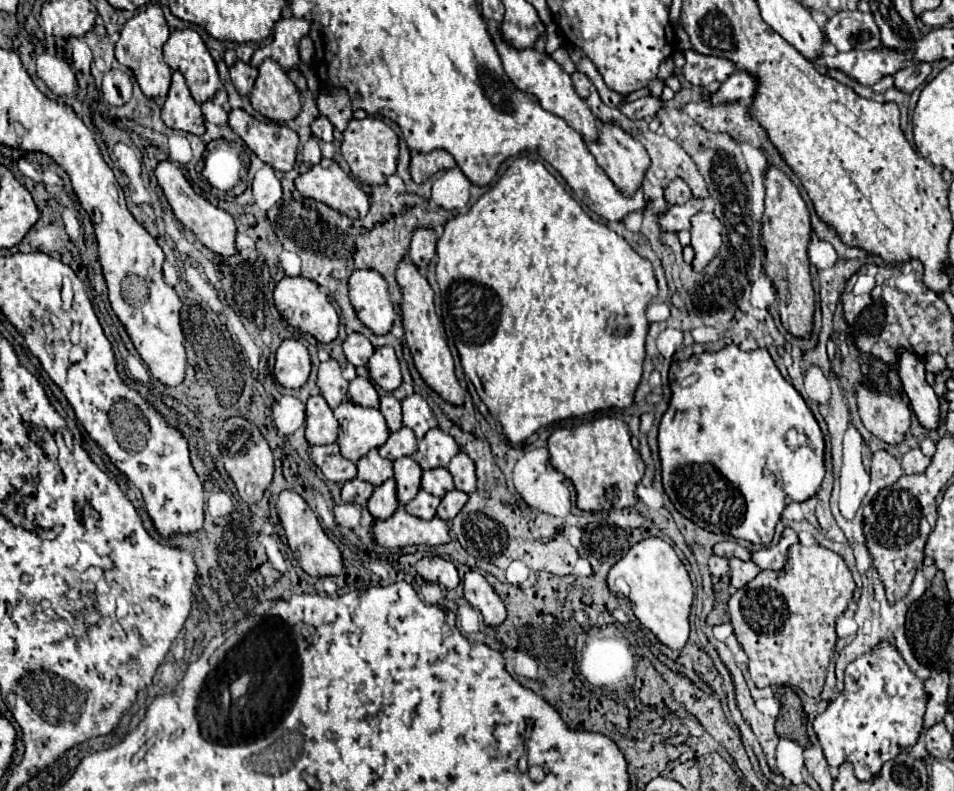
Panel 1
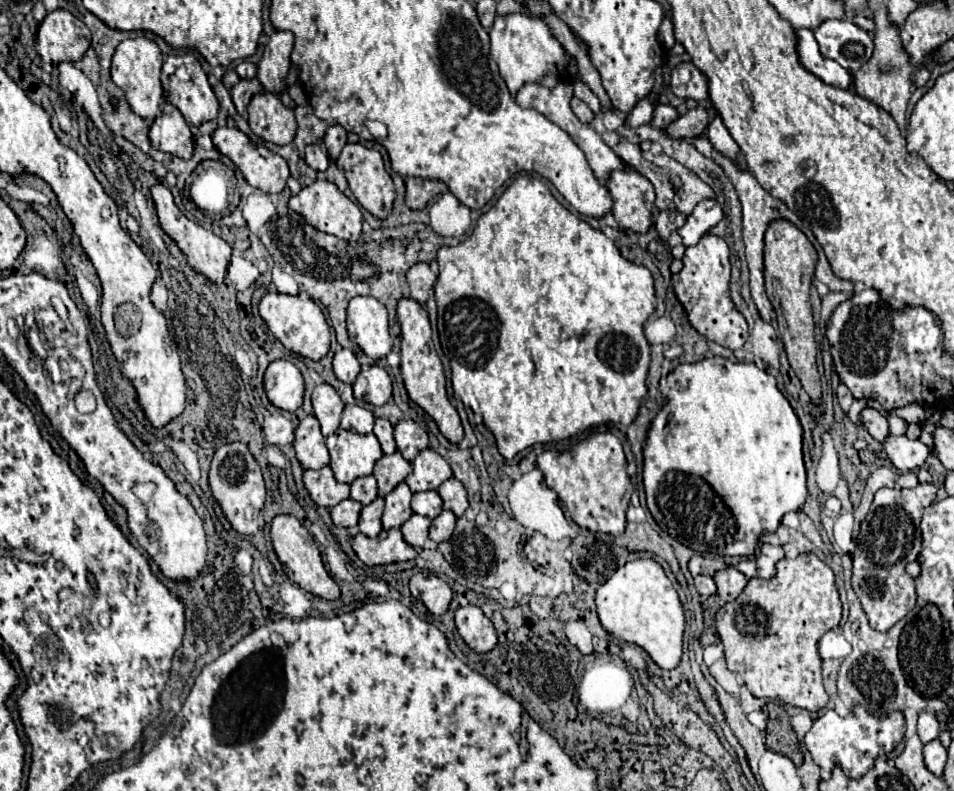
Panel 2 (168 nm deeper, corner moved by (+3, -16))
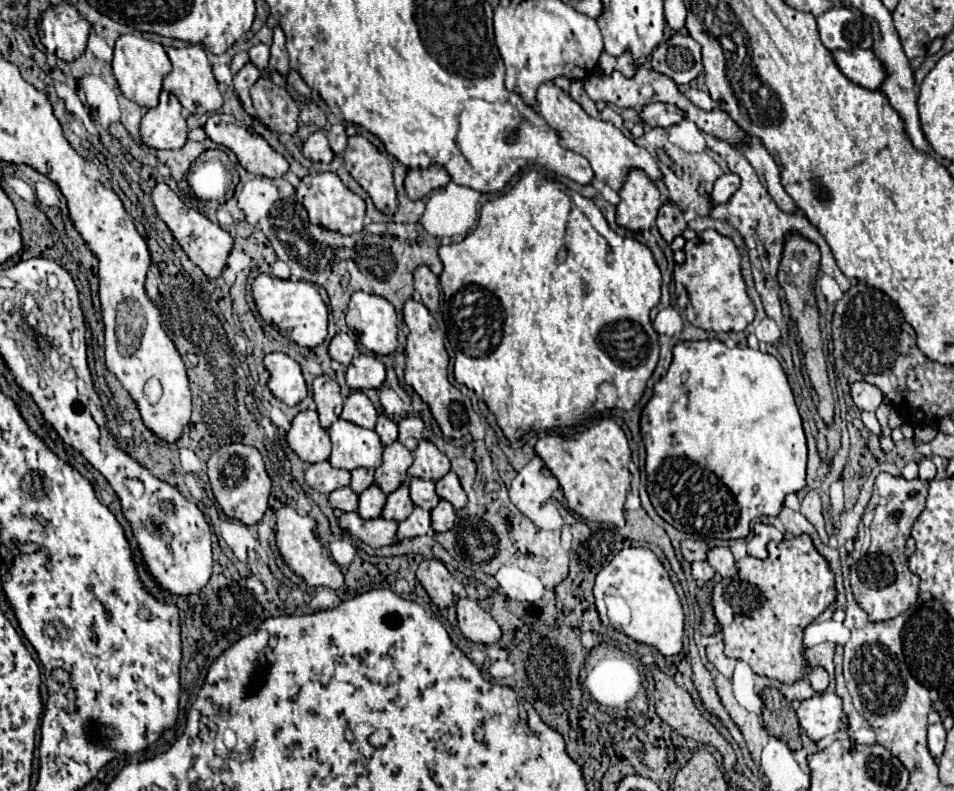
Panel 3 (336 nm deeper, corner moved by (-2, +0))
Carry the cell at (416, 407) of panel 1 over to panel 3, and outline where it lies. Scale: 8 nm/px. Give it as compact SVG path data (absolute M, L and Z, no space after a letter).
M405 416L401 422L399 422L399 442L405 444L405 448L409 448L411 452L417 448L419 440L423 438L423 420L419 416Z

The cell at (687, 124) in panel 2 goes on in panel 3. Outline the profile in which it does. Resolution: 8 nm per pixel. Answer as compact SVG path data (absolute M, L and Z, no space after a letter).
M661 102L647 104L639 112L641 112L641 118L645 120L645 124L649 124L649 126L669 128L669 126L685 120L685 112L673 104L661 104Z

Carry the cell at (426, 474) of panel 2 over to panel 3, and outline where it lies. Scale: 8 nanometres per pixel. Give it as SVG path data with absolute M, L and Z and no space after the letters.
M421 440L413 456L415 456L415 462L409 468L409 476L437 482L441 476L445 476L451 470L449 458L429 440Z

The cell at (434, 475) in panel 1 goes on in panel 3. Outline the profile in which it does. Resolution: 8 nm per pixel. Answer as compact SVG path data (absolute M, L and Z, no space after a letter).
M413 478L409 484L411 490L411 500L415 506L421 506L425 510L433 510L439 504L439 496L435 492L435 482L433 480L423 480L423 478Z

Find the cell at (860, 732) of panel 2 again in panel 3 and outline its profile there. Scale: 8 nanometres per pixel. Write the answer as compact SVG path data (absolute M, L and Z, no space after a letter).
M831 692L815 694L809 700L803 700L799 710L799 724L813 742L819 742L827 736L835 736L847 728L847 716L841 708L841 698Z

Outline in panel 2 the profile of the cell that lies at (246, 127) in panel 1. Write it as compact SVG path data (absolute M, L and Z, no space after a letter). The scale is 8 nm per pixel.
M216 128L212 134L212 142L216 146L216 150L224 156L228 156L234 166L242 172L242 176L246 178L246 182L266 194L278 194L286 188L286 180L290 176L288 164L282 156L274 154L272 150L268 150L262 144L254 144L248 140L248 136L244 132L240 132L238 128Z

